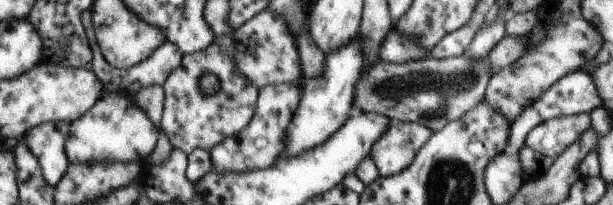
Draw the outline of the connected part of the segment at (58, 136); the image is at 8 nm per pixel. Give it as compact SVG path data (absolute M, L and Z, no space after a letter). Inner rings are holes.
M49 122L29 130L23 136L27 149L38 161L43 179L53 189L63 180L70 167L66 153L70 130L71 125L67 122Z

